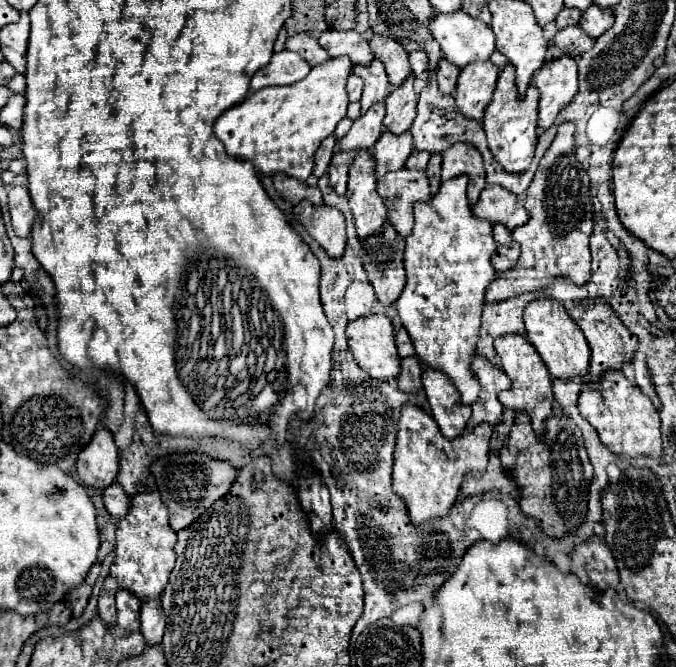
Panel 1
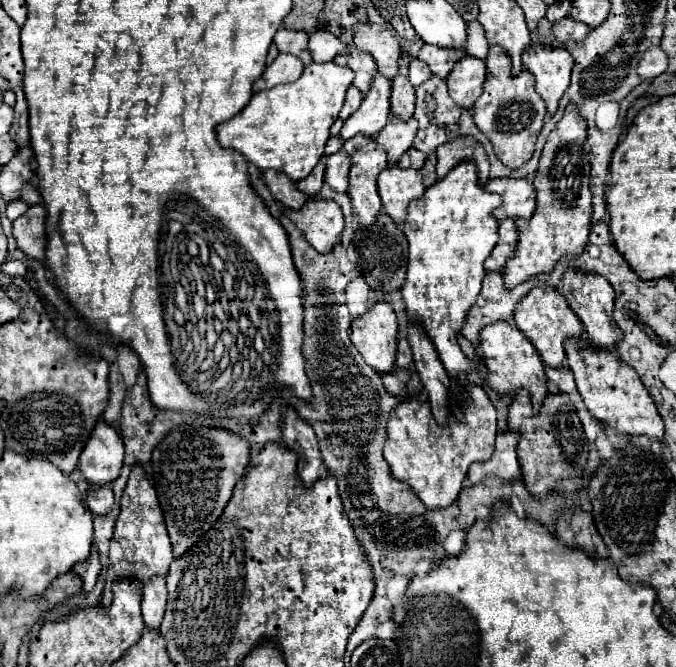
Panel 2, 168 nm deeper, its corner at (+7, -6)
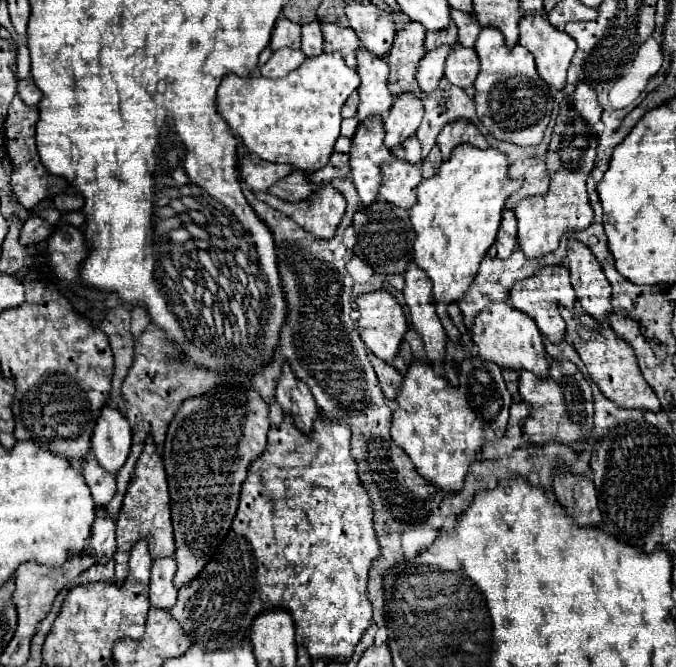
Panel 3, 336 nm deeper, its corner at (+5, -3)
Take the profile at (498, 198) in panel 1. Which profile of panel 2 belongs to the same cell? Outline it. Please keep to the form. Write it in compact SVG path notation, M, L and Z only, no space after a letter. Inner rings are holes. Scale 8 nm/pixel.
M494 178L488 180L486 190L504 198L504 204L494 210L494 216L498 220L530 218L536 208L536 190L528 178Z

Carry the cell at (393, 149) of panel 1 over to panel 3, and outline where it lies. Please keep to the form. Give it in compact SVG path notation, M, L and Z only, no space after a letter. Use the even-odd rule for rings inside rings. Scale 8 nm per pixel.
M400 95L394 101L390 113L384 117L384 129L386 129L384 145L388 149L402 145L408 137L416 133L416 129L422 123L422 117L424 117L422 101L414 95Z

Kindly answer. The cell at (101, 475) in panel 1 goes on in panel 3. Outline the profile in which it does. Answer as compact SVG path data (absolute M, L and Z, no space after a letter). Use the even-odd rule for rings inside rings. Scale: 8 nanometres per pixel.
M104 405L102 415L96 421L90 447L98 465L116 475L128 457L130 439L132 431L130 423L126 423L126 417L120 415L114 405Z

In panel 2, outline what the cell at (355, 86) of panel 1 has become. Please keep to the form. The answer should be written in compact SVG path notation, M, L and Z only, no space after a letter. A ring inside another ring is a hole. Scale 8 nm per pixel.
M350 86L350 90L346 92L346 102L344 102L342 110L340 110L340 118L346 120L346 118L360 106L360 102L362 102L362 94L360 94L360 90L358 90L356 86Z

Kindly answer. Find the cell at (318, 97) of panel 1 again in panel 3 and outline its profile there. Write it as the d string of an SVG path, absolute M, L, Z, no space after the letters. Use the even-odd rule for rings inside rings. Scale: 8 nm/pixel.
M322 53L318 57L306 59L296 71L292 71L286 79L238 79L236 75L226 75L218 87L216 109L218 115L228 123L228 127L242 139L250 153L256 153L260 159L272 163L288 163L296 169L314 173L322 169L334 149L334 141L340 137L340 109L346 103L348 95L356 91L360 85L360 77L354 69L350 69L342 55Z

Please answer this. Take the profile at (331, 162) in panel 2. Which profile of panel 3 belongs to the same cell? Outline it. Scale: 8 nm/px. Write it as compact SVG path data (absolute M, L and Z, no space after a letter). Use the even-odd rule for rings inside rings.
M332 153L328 165L312 173L312 183L316 185L330 183L332 179L340 179L348 175L350 175L350 157L346 153Z

